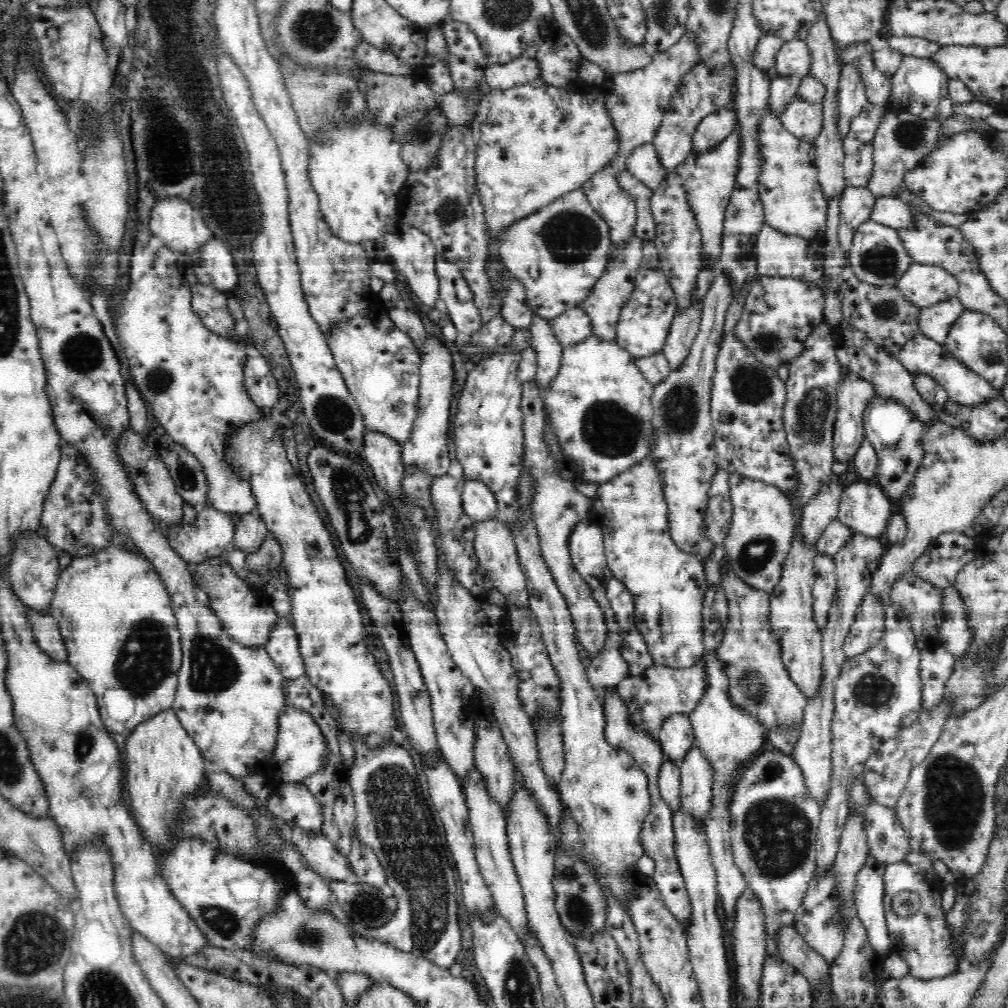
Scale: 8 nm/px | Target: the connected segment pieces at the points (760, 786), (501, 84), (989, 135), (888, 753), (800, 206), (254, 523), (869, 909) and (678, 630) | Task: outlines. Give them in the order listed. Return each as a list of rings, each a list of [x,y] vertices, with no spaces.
[[[766,751],[748,767],[742,770],[740,783],[734,791],[731,817],[733,827],[733,860],[741,871],[746,889],[758,900],[763,913],[765,928],[763,944],[766,948],[765,964],[780,962],[781,935],[786,928],[793,926],[797,911],[801,909],[803,899],[812,877],[817,870],[817,836],[821,816],[821,803],[816,800],[805,785],[804,771],[792,757],[786,757],[780,751]]]
[[[520,56],[503,65],[492,65],[485,70],[485,81],[494,88],[512,88],[516,84],[526,84],[541,74],[540,60]]]
[[[965,114],[954,115],[947,118],[944,122],[938,126],[938,132],[936,132],[936,142],[934,142],[934,148],[930,152],[926,152],[920,160],[918,160],[920,168],[921,164],[931,157],[931,154],[939,147],[939,144],[944,139],[951,139],[953,136],[961,135],[964,133],[976,133],[976,135],[982,137],[986,143],[990,142],[997,136],[998,130],[996,128],[982,122],[982,119],[972,118]]]
[[[946,693],[936,706],[923,708],[908,728],[902,729],[894,738],[885,740],[880,748],[872,756],[869,756],[864,764],[861,778],[863,778],[865,788],[868,788],[869,796],[874,803],[886,809],[895,810],[898,799],[906,788],[910,770],[921,765],[928,758],[930,751],[943,735],[942,731],[946,721],[950,720],[950,717],[958,716],[955,713],[956,701],[957,696],[955,694]]]
[[[766,104],[755,125],[754,146],[759,164],[758,198],[765,223],[784,234],[797,234],[806,239],[824,232],[829,198],[818,179],[813,143],[792,134],[783,125],[780,114]]]
[[[257,513],[249,519],[236,522],[235,536],[231,546],[244,552],[246,556],[254,556],[262,550],[264,540],[268,538],[268,531]]]
[[[870,853],[857,873],[854,892],[854,915],[868,933],[873,948],[888,956],[894,943],[885,922],[885,870],[886,864]]]
[[[650,452],[614,478],[600,483],[592,500],[593,512],[590,522],[603,529],[604,554],[609,569],[633,594],[634,624],[646,641],[654,665],[678,670],[690,670],[698,666],[707,650],[702,606],[707,586],[706,575],[702,566],[684,566],[688,564],[691,554],[682,552],[671,537],[670,510],[665,497],[661,469],[657,467],[657,457]]]

